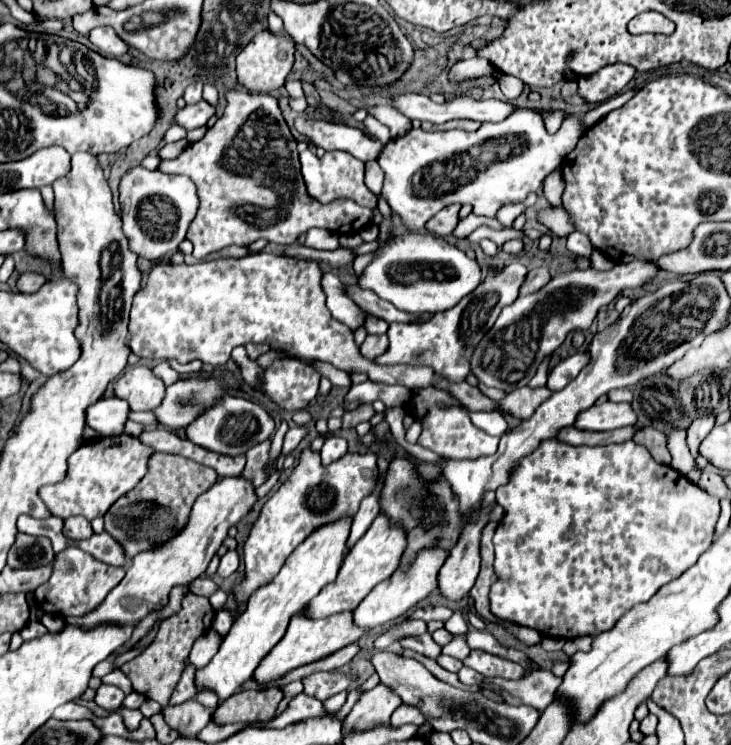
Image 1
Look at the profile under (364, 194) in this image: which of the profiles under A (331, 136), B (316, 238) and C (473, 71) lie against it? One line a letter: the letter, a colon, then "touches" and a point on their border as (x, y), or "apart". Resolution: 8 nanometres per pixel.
A: touches (348, 153)
B: apart
C: apart

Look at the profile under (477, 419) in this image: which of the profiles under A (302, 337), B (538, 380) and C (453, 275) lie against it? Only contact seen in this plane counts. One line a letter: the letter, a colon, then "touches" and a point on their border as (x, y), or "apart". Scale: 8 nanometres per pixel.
A: touches (487, 411)
B: apart
C: apart

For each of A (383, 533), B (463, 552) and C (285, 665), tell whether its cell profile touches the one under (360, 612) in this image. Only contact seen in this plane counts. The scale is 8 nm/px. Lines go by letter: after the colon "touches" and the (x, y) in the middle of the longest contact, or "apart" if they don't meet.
A: touches (373, 588)
B: touches (439, 571)
C: touches (356, 624)

